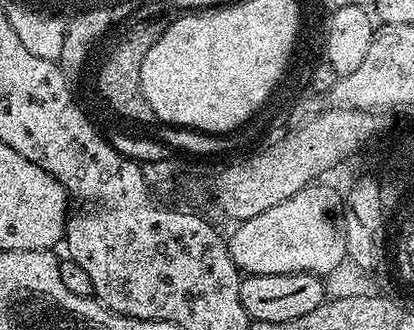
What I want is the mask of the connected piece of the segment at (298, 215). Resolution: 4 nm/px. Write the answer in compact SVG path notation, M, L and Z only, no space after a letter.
M313 182L278 206L270 206L266 214L258 214L235 225L227 237L228 252L241 273L294 274L309 272L324 278L334 266L346 260L344 250L344 217L342 196L325 182Z

